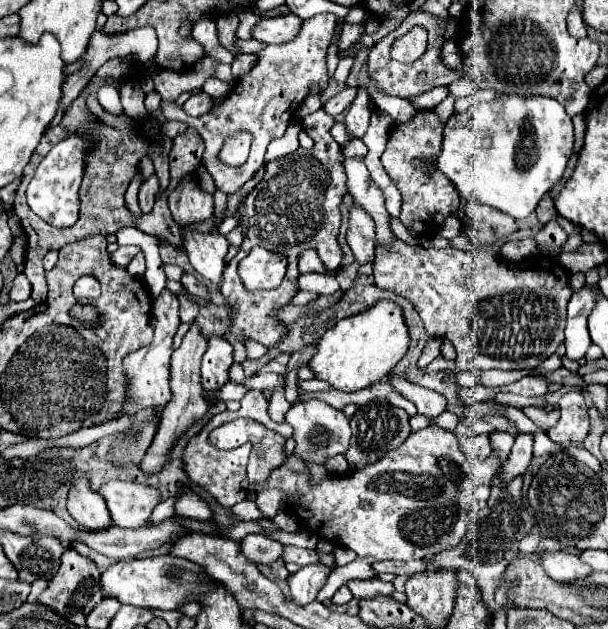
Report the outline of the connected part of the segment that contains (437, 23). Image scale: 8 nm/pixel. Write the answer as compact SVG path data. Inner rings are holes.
M420 9L416 11L410 11L410 15L402 21L402 25L390 33L388 37L384 37L382 41L378 41L372 51L370 51L370 57L368 57L368 77L372 77L372 81L376 83L378 89L382 89L384 93L388 95L394 95L394 97L402 97L402 99L414 99L434 87L448 87L452 83L456 83L460 79L460 71L454 71L454 69L448 69L442 61L440 61L440 51L442 51L442 43L444 43L444 27L446 27L446 19L440 19L440 17L434 17L430 13L422 13ZM414 27L422 27L428 31L428 47L426 47L426 53L414 61L414 63L398 63L390 57L390 47L392 43L402 37L406 31L414 29Z

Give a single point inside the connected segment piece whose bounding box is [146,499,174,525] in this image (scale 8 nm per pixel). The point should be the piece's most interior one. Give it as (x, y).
(163, 510)

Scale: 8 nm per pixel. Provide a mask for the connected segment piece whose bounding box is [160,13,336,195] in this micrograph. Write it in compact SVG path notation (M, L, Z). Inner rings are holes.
M322 13L314 15L310 19L304 19L300 25L298 35L280 45L264 45L260 51L256 51L256 65L248 75L238 79L228 93L228 97L216 105L212 111L200 115L200 117L190 117L184 113L180 105L174 101L162 101L160 111L166 117L166 121L182 121L190 127L194 127L202 139L206 141L204 149L204 167L208 173L214 177L214 183L220 191L226 195L236 193L246 181L250 181L258 169L264 165L264 153L266 147L272 139L282 137L286 127L290 125L290 119L298 105L308 97L310 89L316 85L320 91L328 87L328 73L326 73L326 51L330 45L330 37L336 27L336 17L332 13ZM238 129L246 129L254 135L254 143L250 149L250 157L242 167L226 167L224 163L218 161L218 151L222 145L222 139L226 135L236 133ZM214 145L214 147L210 147Z

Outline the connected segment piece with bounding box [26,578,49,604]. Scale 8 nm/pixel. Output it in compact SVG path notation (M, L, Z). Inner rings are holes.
M44 578L37 579L32 584L31 592L28 593L28 597L26 597L26 602L31 604L36 603L38 595L40 595L40 593L42 593L42 591L46 589L48 583L49 581Z

